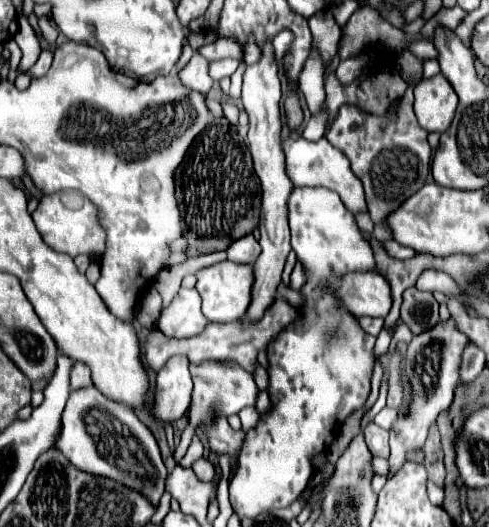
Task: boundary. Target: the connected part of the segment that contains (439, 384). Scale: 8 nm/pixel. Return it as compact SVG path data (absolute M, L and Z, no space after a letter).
M453 319L447 323L439 323L431 331L425 331L417 337L407 347L405 353L405 363L403 363L403 375L407 377L411 385L411 403L407 409L407 415L399 415L393 427L389 429L389 445L391 445L391 475L405 463L405 453L413 447L423 447L427 439L427 431L433 425L433 421L439 417L441 411L449 409L453 403L453 391L459 383L459 363L461 363L461 353L467 345L467 337L455 329Z

